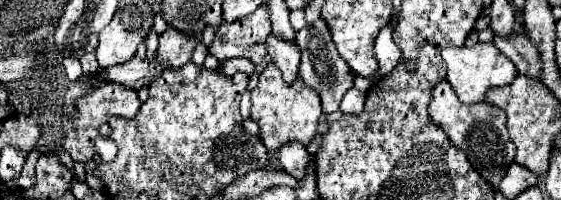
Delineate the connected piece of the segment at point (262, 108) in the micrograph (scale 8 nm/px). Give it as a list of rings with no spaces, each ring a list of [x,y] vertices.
[[[268,64],[264,72],[258,76],[258,86],[252,90],[252,120],[260,126],[262,130],[262,142],[268,150],[278,150],[282,144],[298,140],[304,146],[310,144],[310,140],[316,134],[316,126],[322,114],[320,106],[320,96],[304,86],[304,82],[298,78],[292,86],[288,86],[276,64]]]

